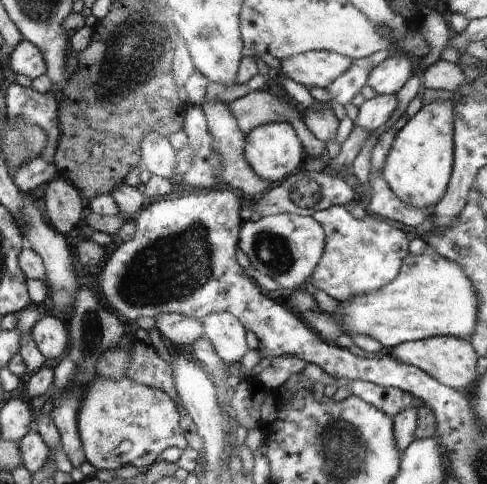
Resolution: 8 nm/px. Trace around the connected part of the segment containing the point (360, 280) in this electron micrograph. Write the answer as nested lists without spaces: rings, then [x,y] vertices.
[[[340,206],[316,211],[313,217],[316,222],[318,220],[324,222],[324,230],[328,230],[328,254],[323,254],[324,262],[319,262],[320,270],[316,270],[316,278],[312,278],[311,283],[314,288],[324,290],[328,296],[332,296],[338,302],[350,302],[354,298],[364,297],[364,294],[370,294],[374,290],[388,285],[399,276],[403,261],[408,256],[408,238],[400,228],[394,228],[392,224],[388,224],[388,220],[380,220],[380,216],[376,216],[370,222],[354,220]]]

